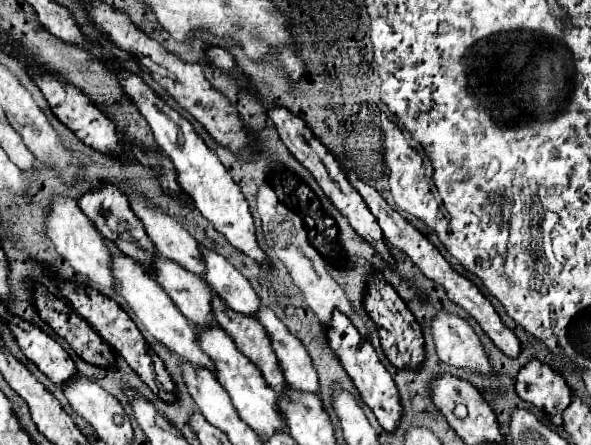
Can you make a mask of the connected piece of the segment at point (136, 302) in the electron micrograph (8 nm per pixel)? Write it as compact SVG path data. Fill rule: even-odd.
M112 252L112 272L116 278L116 290L122 298L126 298L126 302L130 304L130 308L134 310L134 314L140 318L140 322L146 326L146 330L160 342L164 344L168 350L172 350L174 354L178 354L180 358L184 358L186 362L190 362L196 368L206 368L212 374L216 374L216 366L212 362L212 358L208 358L208 354L204 354L200 350L198 344L198 336L192 330L192 324L180 314L180 310L176 310L176 304L168 298L168 294L164 294L162 286L150 278L150 274L136 264L132 258L124 256L124 254L114 254Z

